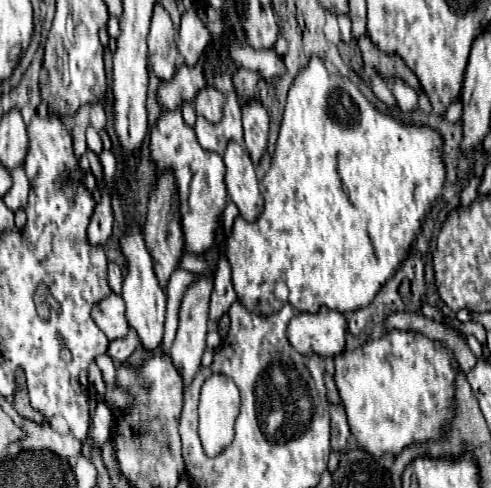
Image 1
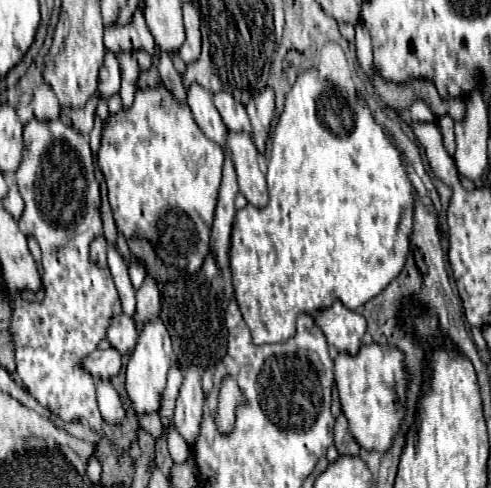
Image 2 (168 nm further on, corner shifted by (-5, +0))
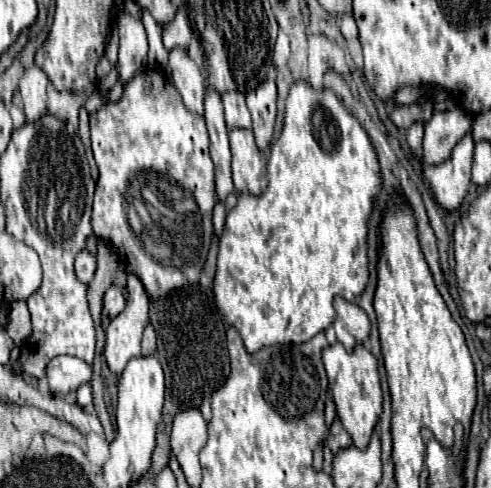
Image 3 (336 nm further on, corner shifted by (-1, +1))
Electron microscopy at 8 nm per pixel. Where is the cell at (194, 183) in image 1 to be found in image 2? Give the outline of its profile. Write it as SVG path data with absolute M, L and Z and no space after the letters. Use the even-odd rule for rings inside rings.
M157 85L153 89L139 89L129 109L121 109L119 113L107 117L101 147L97 153L97 163L107 181L107 197L117 231L125 239L147 239L165 265L177 267L185 273L197 273L205 257L209 255L211 225L223 169L223 147L203 135L189 107L185 103L179 103L165 85Z

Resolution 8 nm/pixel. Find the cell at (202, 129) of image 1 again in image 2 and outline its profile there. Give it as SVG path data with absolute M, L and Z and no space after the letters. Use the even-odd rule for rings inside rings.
M191 83L187 89L187 105L193 113L195 123L207 137L227 137L227 129L223 127L221 115L213 105L213 93L205 91L199 83Z

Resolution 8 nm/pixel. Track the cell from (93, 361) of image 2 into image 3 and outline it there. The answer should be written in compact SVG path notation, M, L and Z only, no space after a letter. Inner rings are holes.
M57 356L49 362L47 384L53 394L75 392L79 386L89 384L93 376L93 366L75 356Z

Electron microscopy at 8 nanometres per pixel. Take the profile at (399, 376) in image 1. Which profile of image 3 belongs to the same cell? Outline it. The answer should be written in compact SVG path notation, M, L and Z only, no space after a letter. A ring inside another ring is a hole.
M337 342L323 350L323 362L341 424L353 438L353 444L363 450L369 444L373 428L383 412L383 392L381 392L381 378L377 370L377 358L363 344L357 344L353 354L349 356L349 352L345 352L345 348Z

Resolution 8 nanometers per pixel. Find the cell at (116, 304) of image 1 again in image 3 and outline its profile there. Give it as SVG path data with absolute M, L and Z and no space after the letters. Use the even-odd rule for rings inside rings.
M127 272L126 289L129 290L127 308L107 326L107 344L103 352L113 374L121 374L129 358L141 354L139 344L145 322L149 320L149 296L133 272Z

